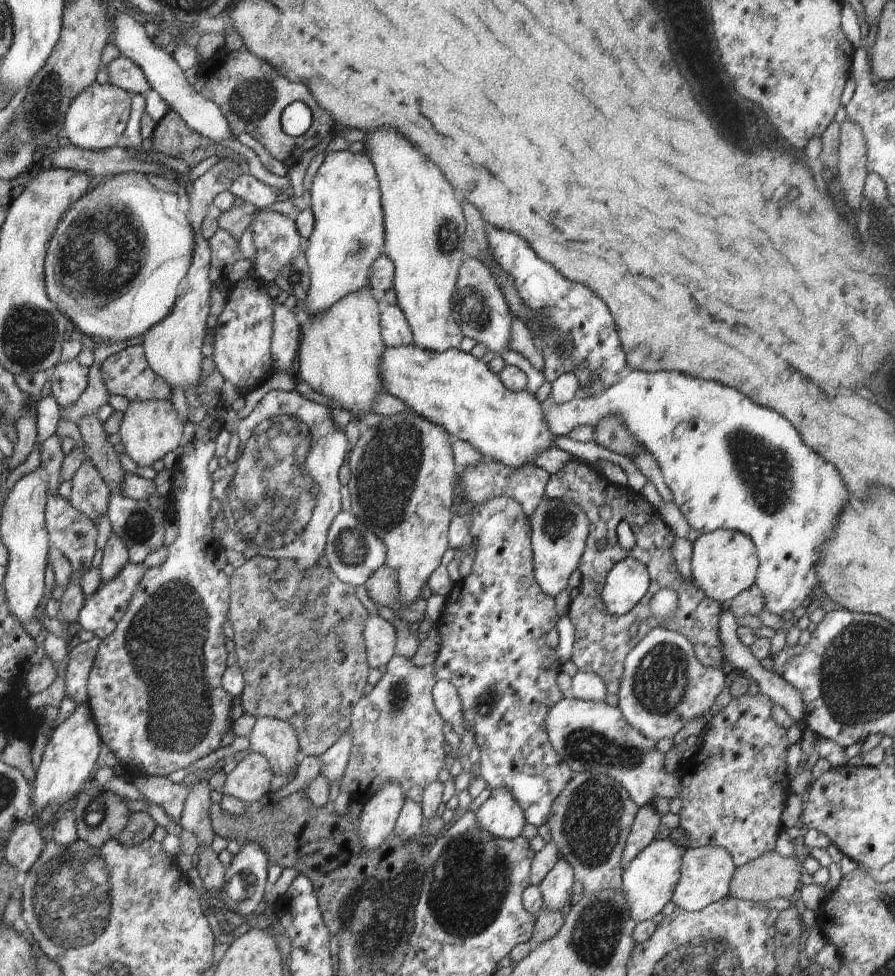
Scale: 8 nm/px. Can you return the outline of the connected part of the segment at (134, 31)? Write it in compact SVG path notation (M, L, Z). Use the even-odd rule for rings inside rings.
M111 12L113 32L116 34L112 41L118 47L121 56L127 57L136 63L144 72L152 89L156 90L160 97L176 111L182 120L200 135L209 138L215 144L233 138L233 133L227 118L221 108L211 100L203 97L195 91L187 78L183 75L183 70L178 66L169 49L155 46L153 40L146 36L142 23L130 17L130 12L118 14Z

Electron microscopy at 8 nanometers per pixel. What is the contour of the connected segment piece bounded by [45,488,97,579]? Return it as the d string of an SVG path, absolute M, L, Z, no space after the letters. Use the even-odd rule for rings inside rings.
M47 488L46 502L45 522L51 547L66 556L72 571L77 573L79 579L92 568L92 560L97 551L97 528L91 519L75 510L66 499L59 495L54 496L50 488Z

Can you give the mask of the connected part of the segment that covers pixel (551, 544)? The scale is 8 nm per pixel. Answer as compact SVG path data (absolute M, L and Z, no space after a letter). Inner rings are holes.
M544 497L529 518L534 577L540 589L556 598L568 586L570 574L579 565L586 548L590 523L586 513L575 502Z

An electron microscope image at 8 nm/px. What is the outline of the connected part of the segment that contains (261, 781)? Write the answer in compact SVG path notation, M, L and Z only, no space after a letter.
M252 751L226 776L222 794L249 806L271 791L273 776L268 760L262 754Z

